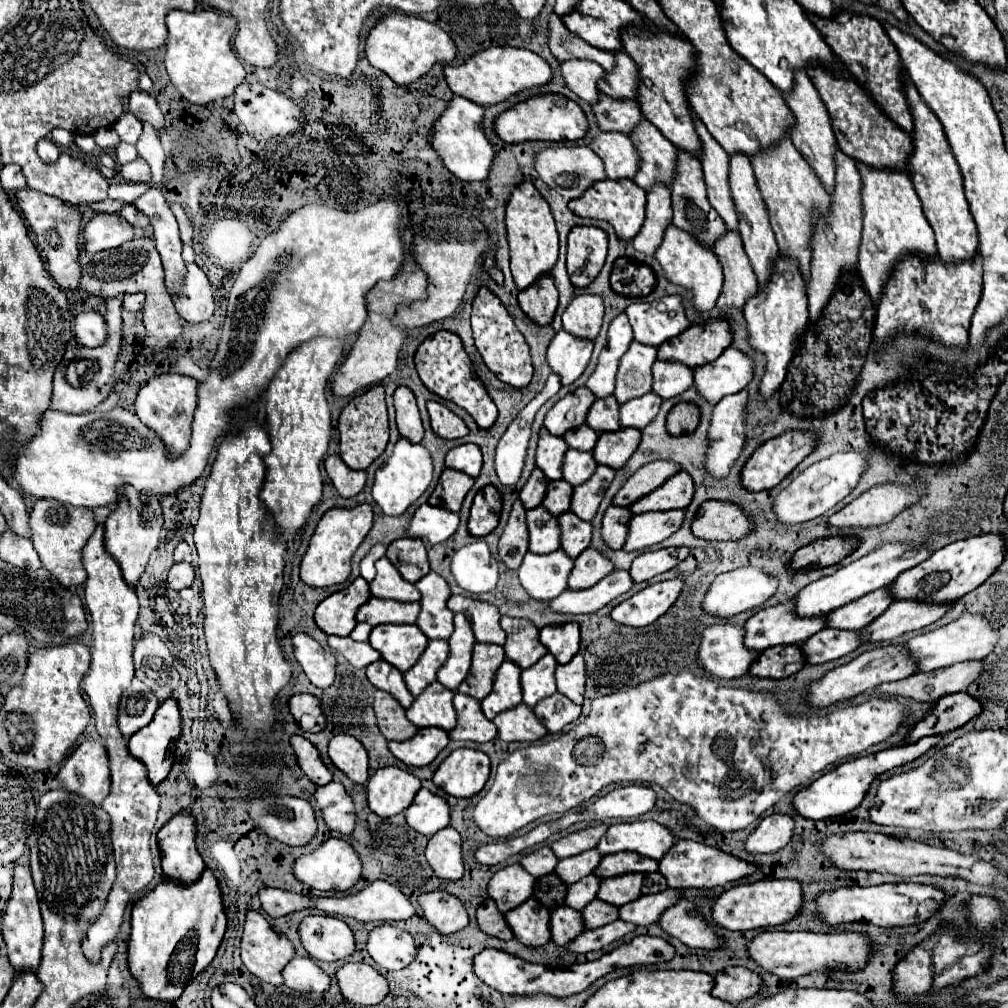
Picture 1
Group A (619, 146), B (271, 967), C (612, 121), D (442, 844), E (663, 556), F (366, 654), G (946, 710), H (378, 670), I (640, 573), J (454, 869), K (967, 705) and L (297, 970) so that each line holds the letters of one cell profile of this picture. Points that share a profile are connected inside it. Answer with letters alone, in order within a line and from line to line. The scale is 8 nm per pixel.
A
B
C
D J
E I
F
G K
H
L

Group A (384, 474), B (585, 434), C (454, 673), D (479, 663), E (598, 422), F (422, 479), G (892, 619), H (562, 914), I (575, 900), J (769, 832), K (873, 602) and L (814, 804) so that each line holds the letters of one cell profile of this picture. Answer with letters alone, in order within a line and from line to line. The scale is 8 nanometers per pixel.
A F
B
C
D
E
G
H
I
J
K
L

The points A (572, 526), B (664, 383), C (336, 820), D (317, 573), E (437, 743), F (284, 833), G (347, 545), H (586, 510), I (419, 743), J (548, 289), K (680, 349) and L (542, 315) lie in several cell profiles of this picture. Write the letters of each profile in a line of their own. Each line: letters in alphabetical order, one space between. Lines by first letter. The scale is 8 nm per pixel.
A
B
C
D G
E I
F
H
J L
K

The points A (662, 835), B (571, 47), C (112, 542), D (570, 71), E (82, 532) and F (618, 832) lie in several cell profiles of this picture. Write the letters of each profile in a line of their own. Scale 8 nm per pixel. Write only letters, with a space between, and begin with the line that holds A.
A F
B
C
D
E

